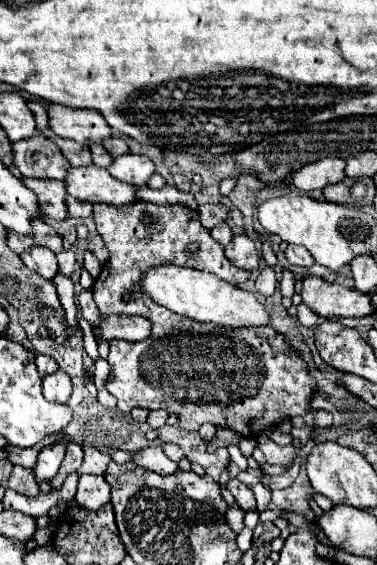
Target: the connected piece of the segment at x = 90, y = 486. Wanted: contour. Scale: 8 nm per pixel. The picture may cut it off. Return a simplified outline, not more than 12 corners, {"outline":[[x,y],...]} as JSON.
{"outline":[[80,476],[76,502],[100,510],[110,502],[104,476]]}

